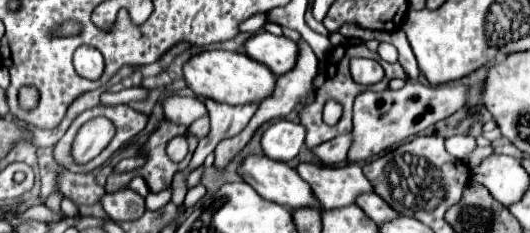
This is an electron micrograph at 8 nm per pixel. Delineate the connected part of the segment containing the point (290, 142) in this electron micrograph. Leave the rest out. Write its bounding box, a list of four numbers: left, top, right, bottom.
[261,119,305,161]

